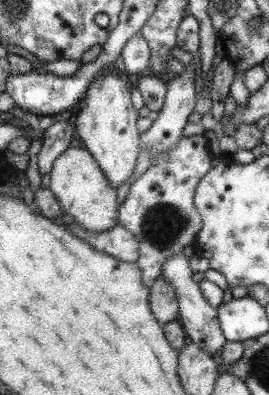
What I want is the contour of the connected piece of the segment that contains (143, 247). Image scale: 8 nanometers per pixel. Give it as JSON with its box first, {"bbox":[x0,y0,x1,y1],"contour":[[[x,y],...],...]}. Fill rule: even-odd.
{"bbox":[118,135,212,288],"contour":[[[202,135],[184,136],[165,154],[159,155],[146,171],[134,180],[128,193],[118,208],[118,223],[137,241],[138,253],[136,264],[141,268],[142,282],[146,288],[161,277],[165,261],[171,256],[181,253],[186,246],[194,244],[197,232],[201,229],[201,215],[197,213],[193,197],[198,182],[212,169],[210,155],[202,155],[204,139]]]}

